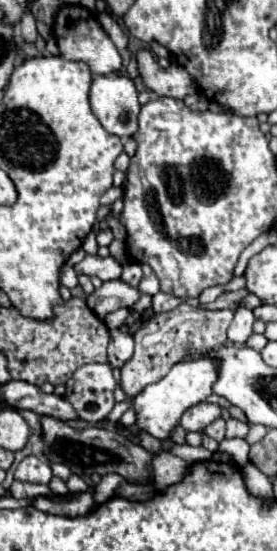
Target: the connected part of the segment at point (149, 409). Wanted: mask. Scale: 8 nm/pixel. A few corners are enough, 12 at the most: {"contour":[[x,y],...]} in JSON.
{"contour":[[219,361],[175,363],[133,399],[137,427],[165,441],[213,393]]}

